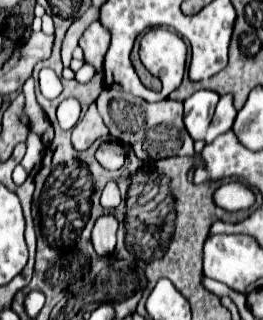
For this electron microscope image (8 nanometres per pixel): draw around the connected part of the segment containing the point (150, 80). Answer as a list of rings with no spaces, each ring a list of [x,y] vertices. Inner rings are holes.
[[[134,46],[130,60],[132,60],[132,66],[134,66],[134,70],[136,70],[138,78],[142,80],[142,84],[144,84],[146,88],[150,88],[150,90],[160,90],[160,80],[158,80],[156,76],[148,74],[148,72],[146,72],[146,68],[142,66],[142,62],[138,60],[138,46]]]

